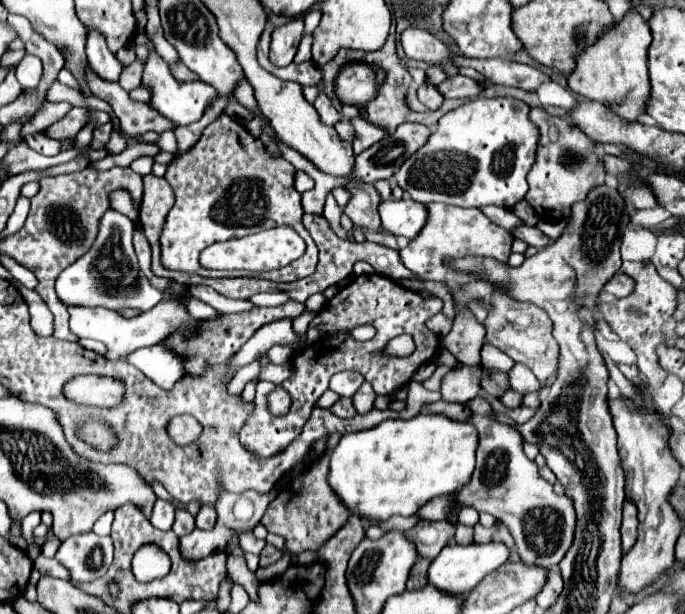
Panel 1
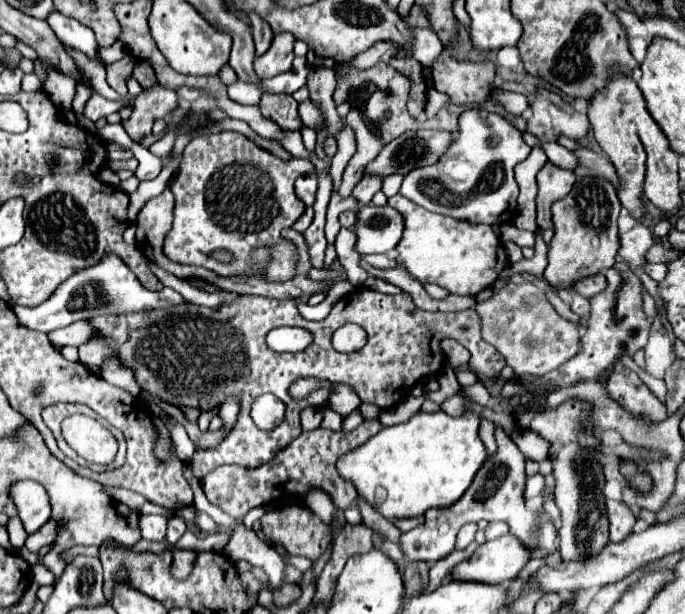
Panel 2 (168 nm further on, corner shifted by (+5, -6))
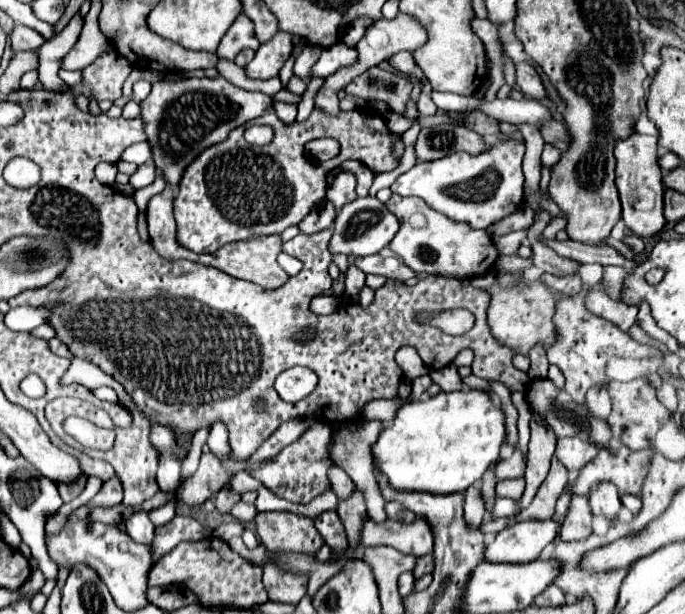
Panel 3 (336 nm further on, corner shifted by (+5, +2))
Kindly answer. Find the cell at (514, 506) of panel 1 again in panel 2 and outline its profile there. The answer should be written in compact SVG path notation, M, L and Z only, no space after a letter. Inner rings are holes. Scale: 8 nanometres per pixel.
M496 427L496 443L498 443L498 453L492 459L486 459L478 475L474 477L470 489L450 507L446 509L428 509L424 513L424 523L418 525L416 529L402 533L398 545L408 561L440 561L446 555L454 551L456 535L460 527L466 523L478 523L478 521L504 521L510 527L510 533L522 541L532 551L546 551L552 555L556 551L556 527L554 523L546 521L540 513L526 511L524 507L524 483L526 483L526 473L524 473L524 455L516 447L516 443L504 433L502 427Z

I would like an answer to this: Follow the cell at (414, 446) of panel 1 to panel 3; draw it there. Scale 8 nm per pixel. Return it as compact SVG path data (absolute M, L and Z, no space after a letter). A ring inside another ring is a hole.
M460 389L404 403L394 423L372 445L372 459L374 469L388 477L394 491L450 495L476 483L488 465L500 457L504 441L502 409L484 391Z

